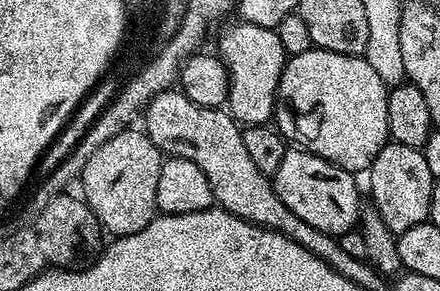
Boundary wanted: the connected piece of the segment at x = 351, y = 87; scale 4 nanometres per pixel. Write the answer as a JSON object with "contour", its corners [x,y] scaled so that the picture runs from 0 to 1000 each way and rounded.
{"contour":[[[707,165],[689,175],[689,189],[670,189],[657,196],[648,213],[639,268],[634,271],[634,299],[630,302],[630,371],[625,378],[625,430],[650,488],[673,491],[682,509],[698,515],[700,526],[725,533],[734,546],[743,546],[752,560],[761,560],[770,574],[780,574],[791,595],[805,601],[836,584],[839,570],[848,564],[852,533],[861,533],[861,519],[886,481],[884,440],[880,436],[880,340],[884,337],[884,306],[880,289],[852,251],[843,220],[830,210],[827,192],[814,189],[800,196],[798,189],[780,189],[761,175],[743,175],[741,168]]]}

